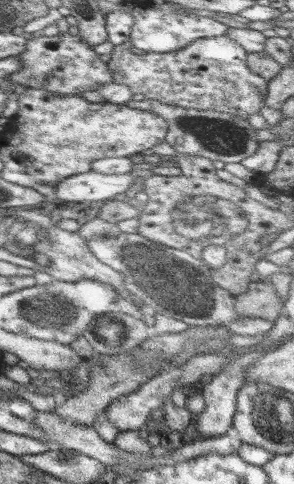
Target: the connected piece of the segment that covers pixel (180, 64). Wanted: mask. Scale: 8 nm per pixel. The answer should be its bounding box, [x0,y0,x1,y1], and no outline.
[107,35,267,119]

